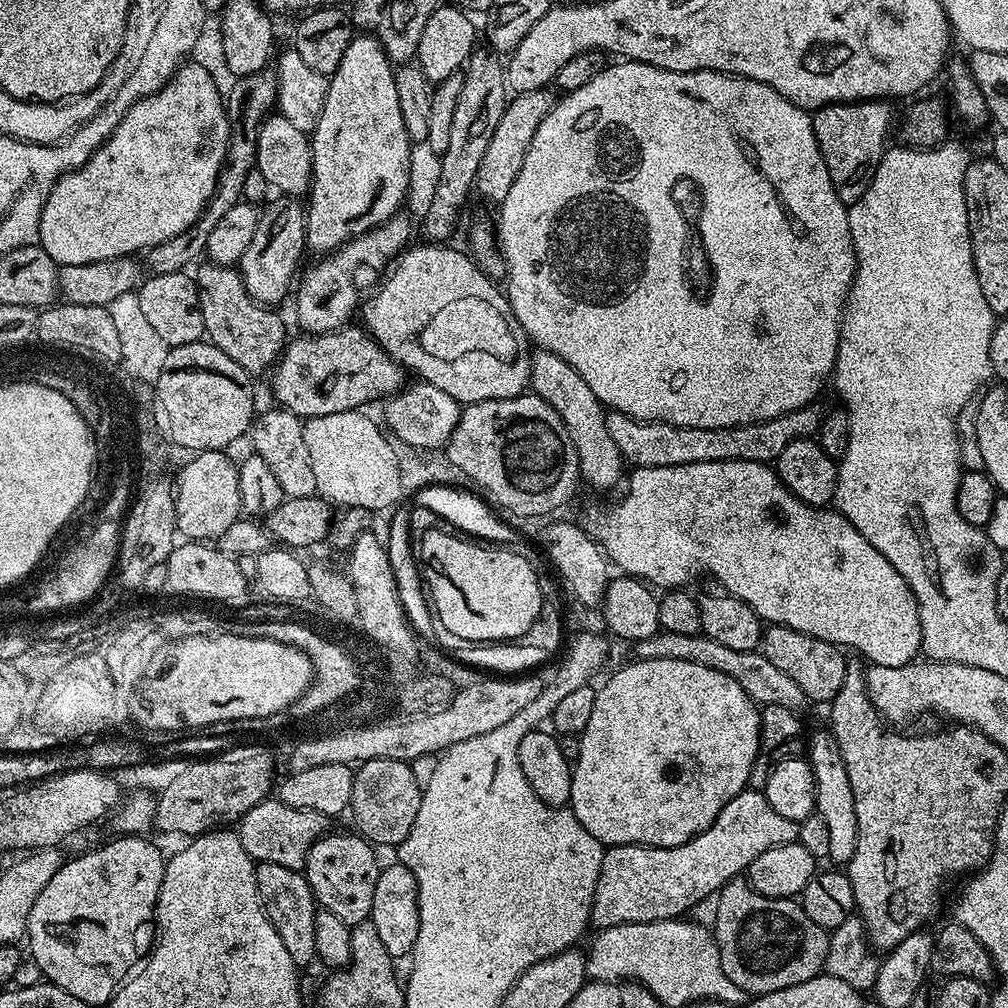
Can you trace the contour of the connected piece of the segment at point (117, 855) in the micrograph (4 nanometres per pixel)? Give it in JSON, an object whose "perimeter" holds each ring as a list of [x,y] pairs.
{"perimeter":[[[138,834],[115,838],[101,848],[73,855],[73,860],[65,859],[54,878],[46,882],[46,890],[38,894],[28,919],[26,945],[32,951],[30,958],[40,967],[41,977],[90,1006],[107,1005],[129,973],[149,955],[154,944],[156,899],[164,877],[165,853],[160,853],[148,838]]]}

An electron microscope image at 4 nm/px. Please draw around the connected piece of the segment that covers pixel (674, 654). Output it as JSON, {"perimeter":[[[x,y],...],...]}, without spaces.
{"perimeter":[[[663,630],[650,638],[642,638],[635,641],[635,655],[641,660],[653,660],[654,658],[678,658],[682,662],[698,662],[702,666],[710,666],[710,670],[722,670],[722,674],[730,674],[742,690],[758,706],[769,704],[770,706],[786,706],[786,710],[796,712],[802,697],[798,685],[773,666],[763,654],[763,651],[743,652],[742,650],[730,650],[730,646],[722,646],[722,642],[714,642],[714,638],[703,634],[674,634]]]}

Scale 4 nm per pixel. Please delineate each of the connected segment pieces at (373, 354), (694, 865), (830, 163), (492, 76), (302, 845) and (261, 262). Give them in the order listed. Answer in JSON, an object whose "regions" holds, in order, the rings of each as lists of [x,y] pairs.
{"regions":[[[[345,326],[338,332],[300,334],[280,354],[271,373],[275,403],[301,418],[363,409],[371,400],[396,395],[405,387],[405,369],[363,327]]],[[[760,790],[739,792],[718,814],[718,818],[702,834],[690,838],[682,846],[673,848],[645,848],[642,844],[614,844],[605,851],[600,859],[598,882],[592,895],[591,927],[596,930],[613,928],[619,924],[643,926],[655,920],[675,920],[683,917],[699,900],[715,897],[724,885],[747,873],[749,866],[758,858],[758,854],[766,854],[766,850],[774,850],[774,846],[797,843],[800,825],[795,820],[778,814],[774,806]]],[[[857,100],[854,104],[827,104],[824,108],[815,109],[811,113],[816,141],[822,150],[826,170],[830,170],[832,191],[838,194],[841,205],[847,206],[858,202],[858,198],[862,198],[862,194],[866,194],[866,190],[882,162],[886,145],[889,143],[889,141],[887,142],[888,131],[892,128],[890,105],[891,103],[882,100]]],[[[473,51],[468,57],[468,63],[463,69],[464,81],[462,94],[458,94],[458,106],[454,110],[454,118],[450,122],[450,143],[444,156],[439,157],[440,177],[436,180],[436,189],[428,200],[428,209],[424,212],[424,232],[429,241],[448,242],[452,231],[456,228],[456,219],[460,216],[460,207],[468,200],[468,195],[473,195],[476,186],[478,166],[482,166],[482,158],[486,158],[486,146],[490,146],[490,138],[494,138],[494,126],[498,126],[498,118],[502,118],[506,103],[506,68],[500,64],[491,51]]],[[[269,798],[254,806],[238,822],[240,841],[246,854],[261,864],[277,864],[297,870],[303,869],[310,846],[329,831],[329,817],[314,810],[298,810],[286,806],[279,798]]],[[[276,198],[268,209],[260,212],[258,230],[242,254],[238,265],[240,277],[244,280],[246,290],[261,306],[280,304],[289,292],[297,275],[296,267],[300,264],[300,255],[306,252],[306,208],[296,198]]]]}

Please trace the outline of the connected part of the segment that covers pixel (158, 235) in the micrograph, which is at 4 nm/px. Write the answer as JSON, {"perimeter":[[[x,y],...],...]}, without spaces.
{"perimeter":[[[191,63],[181,64],[177,72],[170,78],[170,82],[166,82],[166,86],[162,86],[160,92],[155,92],[153,96],[147,96],[145,100],[140,100],[134,106],[130,106],[130,110],[122,118],[122,122],[118,122],[111,138],[83,166],[74,172],[67,172],[46,194],[40,219],[38,243],[46,250],[46,254],[50,254],[50,258],[57,266],[65,264],[78,266],[90,262],[113,260],[119,256],[132,256],[140,251],[143,253],[156,244],[161,244],[182,234],[182,230],[189,228],[203,214],[204,207],[210,202],[216,189],[216,176],[220,172],[224,155],[228,149],[228,110],[225,97],[222,95],[222,88],[220,92],[219,86],[212,81],[211,74],[202,65]]]}

